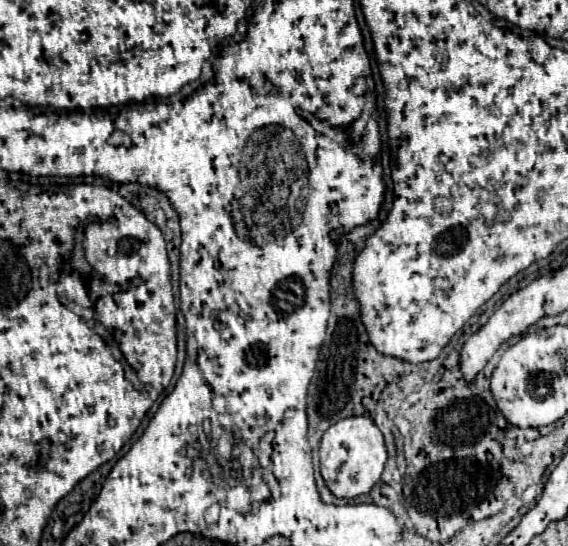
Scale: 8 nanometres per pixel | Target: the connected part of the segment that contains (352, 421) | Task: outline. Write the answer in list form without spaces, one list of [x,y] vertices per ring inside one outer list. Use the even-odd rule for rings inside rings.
[[[349,417],[337,421],[323,433],[319,457],[321,457],[321,475],[329,491],[335,497],[351,499],[369,493],[373,485],[379,481],[383,465],[387,461],[387,449],[383,443],[383,435],[371,417]]]

